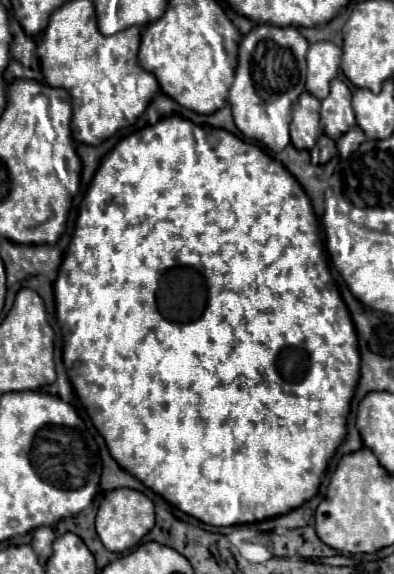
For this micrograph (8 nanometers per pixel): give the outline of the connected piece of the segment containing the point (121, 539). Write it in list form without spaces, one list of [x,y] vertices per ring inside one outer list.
[[[118,488],[106,492],[104,502],[100,504],[96,516],[96,532],[102,538],[102,544],[112,552],[124,552],[136,546],[150,530],[154,528],[154,504],[142,492],[132,488]]]

